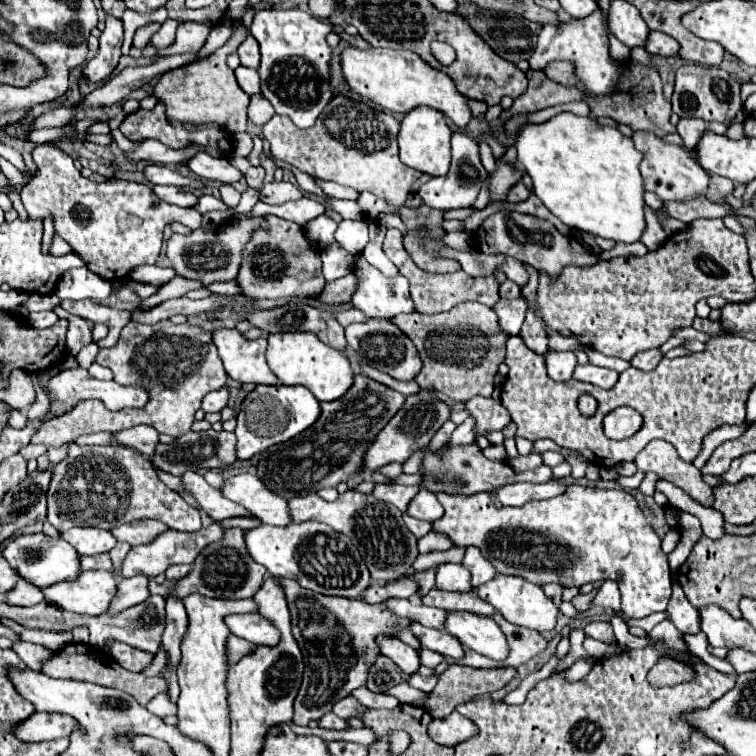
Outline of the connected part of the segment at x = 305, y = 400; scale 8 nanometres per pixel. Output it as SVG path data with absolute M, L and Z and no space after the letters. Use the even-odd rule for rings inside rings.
M257 386L243 400L243 406L237 414L235 456L239 460L247 460L273 444L285 442L307 430L311 424L315 424L319 416L321 416L319 400L305 386Z

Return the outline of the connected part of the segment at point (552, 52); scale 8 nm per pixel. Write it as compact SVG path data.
M599 10L587 18L563 22L561 26L543 26L539 40L537 40L537 48L535 48L533 56L529 58L529 68L545 70L545 66L553 60L567 60L567 62L575 64L577 78L581 82L585 82L585 86L591 92L601 94L601 96L609 94L615 88L615 82L619 80L619 72L621 72L621 66L611 60L607 32L605 32Z

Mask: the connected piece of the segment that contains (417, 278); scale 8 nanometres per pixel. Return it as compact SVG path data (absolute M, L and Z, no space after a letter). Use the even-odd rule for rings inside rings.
M389 228L387 230L387 236L385 236L385 244L383 244L383 252L387 254L387 258L397 266L399 274L405 276L411 284L411 298L415 302L415 308L417 312L421 314L439 314L439 312L447 312L451 310L453 306L461 304L461 302L481 302L485 306L495 306L497 300L499 300L499 280L489 274L489 276L469 276L465 274L463 270L457 270L457 272L449 272L449 274L431 274L431 272L425 272L421 270L413 258L407 254L405 246L403 246L403 236L399 230L395 228Z

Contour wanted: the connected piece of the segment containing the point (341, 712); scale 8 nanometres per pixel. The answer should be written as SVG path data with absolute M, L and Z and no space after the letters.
M349 696L349 698L345 698L343 702L337 702L335 706L333 706L333 712L339 716L339 718L359 718L359 716L363 716L365 712L367 712L367 708L363 706L363 704L359 704L353 696Z

